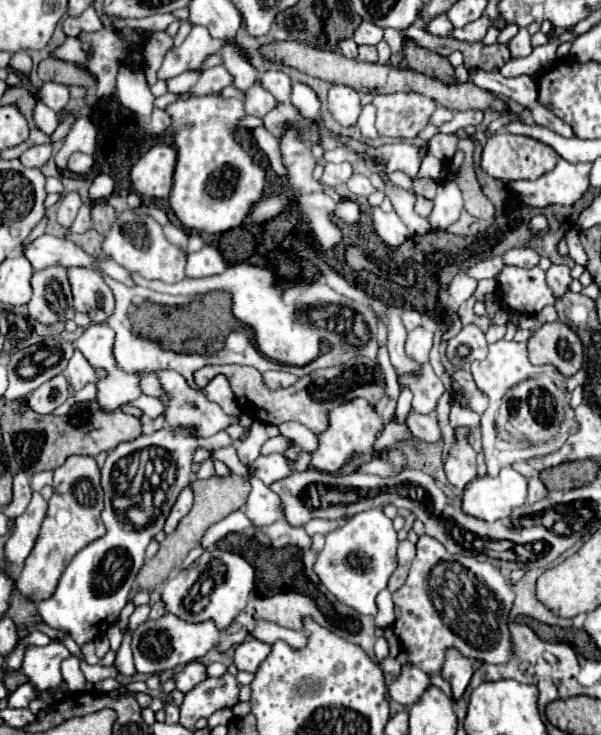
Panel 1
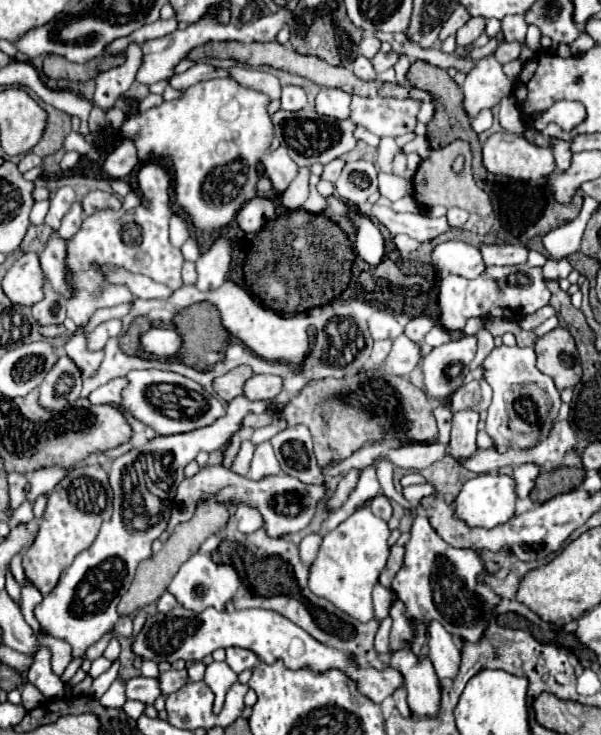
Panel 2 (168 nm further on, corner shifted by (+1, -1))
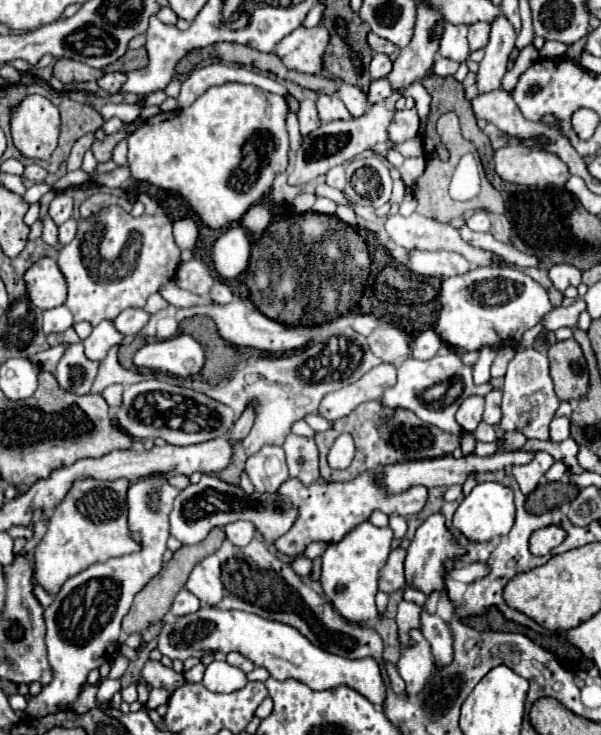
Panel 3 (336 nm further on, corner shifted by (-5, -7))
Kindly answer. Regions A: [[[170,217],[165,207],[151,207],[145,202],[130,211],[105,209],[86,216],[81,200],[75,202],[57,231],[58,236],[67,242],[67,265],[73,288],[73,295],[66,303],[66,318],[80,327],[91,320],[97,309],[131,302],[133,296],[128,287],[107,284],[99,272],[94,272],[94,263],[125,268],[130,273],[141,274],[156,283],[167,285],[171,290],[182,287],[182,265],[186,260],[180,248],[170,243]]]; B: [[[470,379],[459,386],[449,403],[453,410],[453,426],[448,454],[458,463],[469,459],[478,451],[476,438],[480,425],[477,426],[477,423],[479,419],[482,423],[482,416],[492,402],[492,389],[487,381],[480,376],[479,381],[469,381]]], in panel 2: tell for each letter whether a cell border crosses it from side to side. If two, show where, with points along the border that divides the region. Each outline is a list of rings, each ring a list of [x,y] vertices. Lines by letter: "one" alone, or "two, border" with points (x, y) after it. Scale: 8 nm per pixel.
A: two, border (85, 215), (78, 231), (67, 242)
B: two, border (453, 412), (470, 409), (482, 415)

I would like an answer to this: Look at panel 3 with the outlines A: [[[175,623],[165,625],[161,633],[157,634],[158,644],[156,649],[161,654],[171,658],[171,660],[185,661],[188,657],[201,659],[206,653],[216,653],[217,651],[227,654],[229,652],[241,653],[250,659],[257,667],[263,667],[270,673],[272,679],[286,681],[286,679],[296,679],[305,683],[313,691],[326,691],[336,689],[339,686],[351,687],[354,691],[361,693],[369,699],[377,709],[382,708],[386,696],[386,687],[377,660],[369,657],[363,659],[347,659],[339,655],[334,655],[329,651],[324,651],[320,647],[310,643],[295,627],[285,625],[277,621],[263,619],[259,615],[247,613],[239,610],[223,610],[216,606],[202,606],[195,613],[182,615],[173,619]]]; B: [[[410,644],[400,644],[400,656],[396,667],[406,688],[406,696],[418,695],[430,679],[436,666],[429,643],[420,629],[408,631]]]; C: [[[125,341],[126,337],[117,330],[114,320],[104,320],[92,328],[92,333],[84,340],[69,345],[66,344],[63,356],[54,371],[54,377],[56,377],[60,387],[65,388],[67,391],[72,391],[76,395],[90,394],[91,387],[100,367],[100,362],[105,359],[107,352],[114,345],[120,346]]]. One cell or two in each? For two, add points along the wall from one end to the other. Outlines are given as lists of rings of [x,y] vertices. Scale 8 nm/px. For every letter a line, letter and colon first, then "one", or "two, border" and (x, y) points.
A: one
B: one
C: two, border (82, 341), (84, 353), (89, 358), (100, 361)

